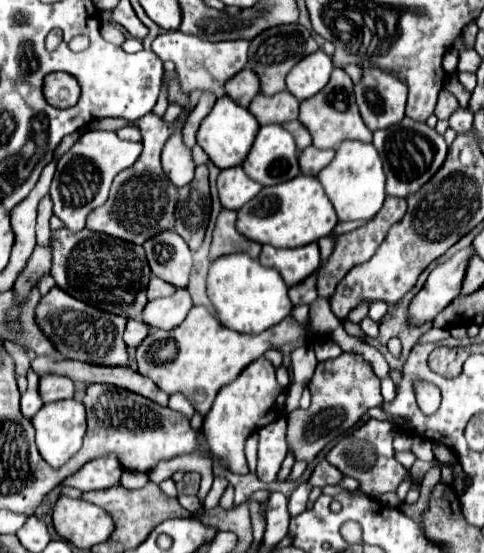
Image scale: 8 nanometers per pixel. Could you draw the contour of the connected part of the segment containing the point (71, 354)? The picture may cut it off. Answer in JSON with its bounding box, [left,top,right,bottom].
[35,288,129,366]

